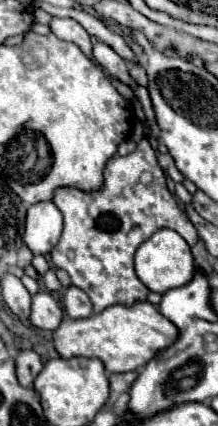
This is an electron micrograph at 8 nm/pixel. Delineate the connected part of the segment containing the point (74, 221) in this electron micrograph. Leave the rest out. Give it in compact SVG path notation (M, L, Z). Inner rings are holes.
M141 139L133 153L125 157L115 155L107 161L99 189L83 193L75 187L59 187L53 193L53 203L63 213L65 227L61 241L51 251L51 259L55 267L69 273L75 287L89 295L95 313L115 303L131 305L145 301L149 289L133 269L133 255L155 231L167 227L177 231L189 245L197 241L197 231L177 205L177 199L169 193L165 173L147 139Z

